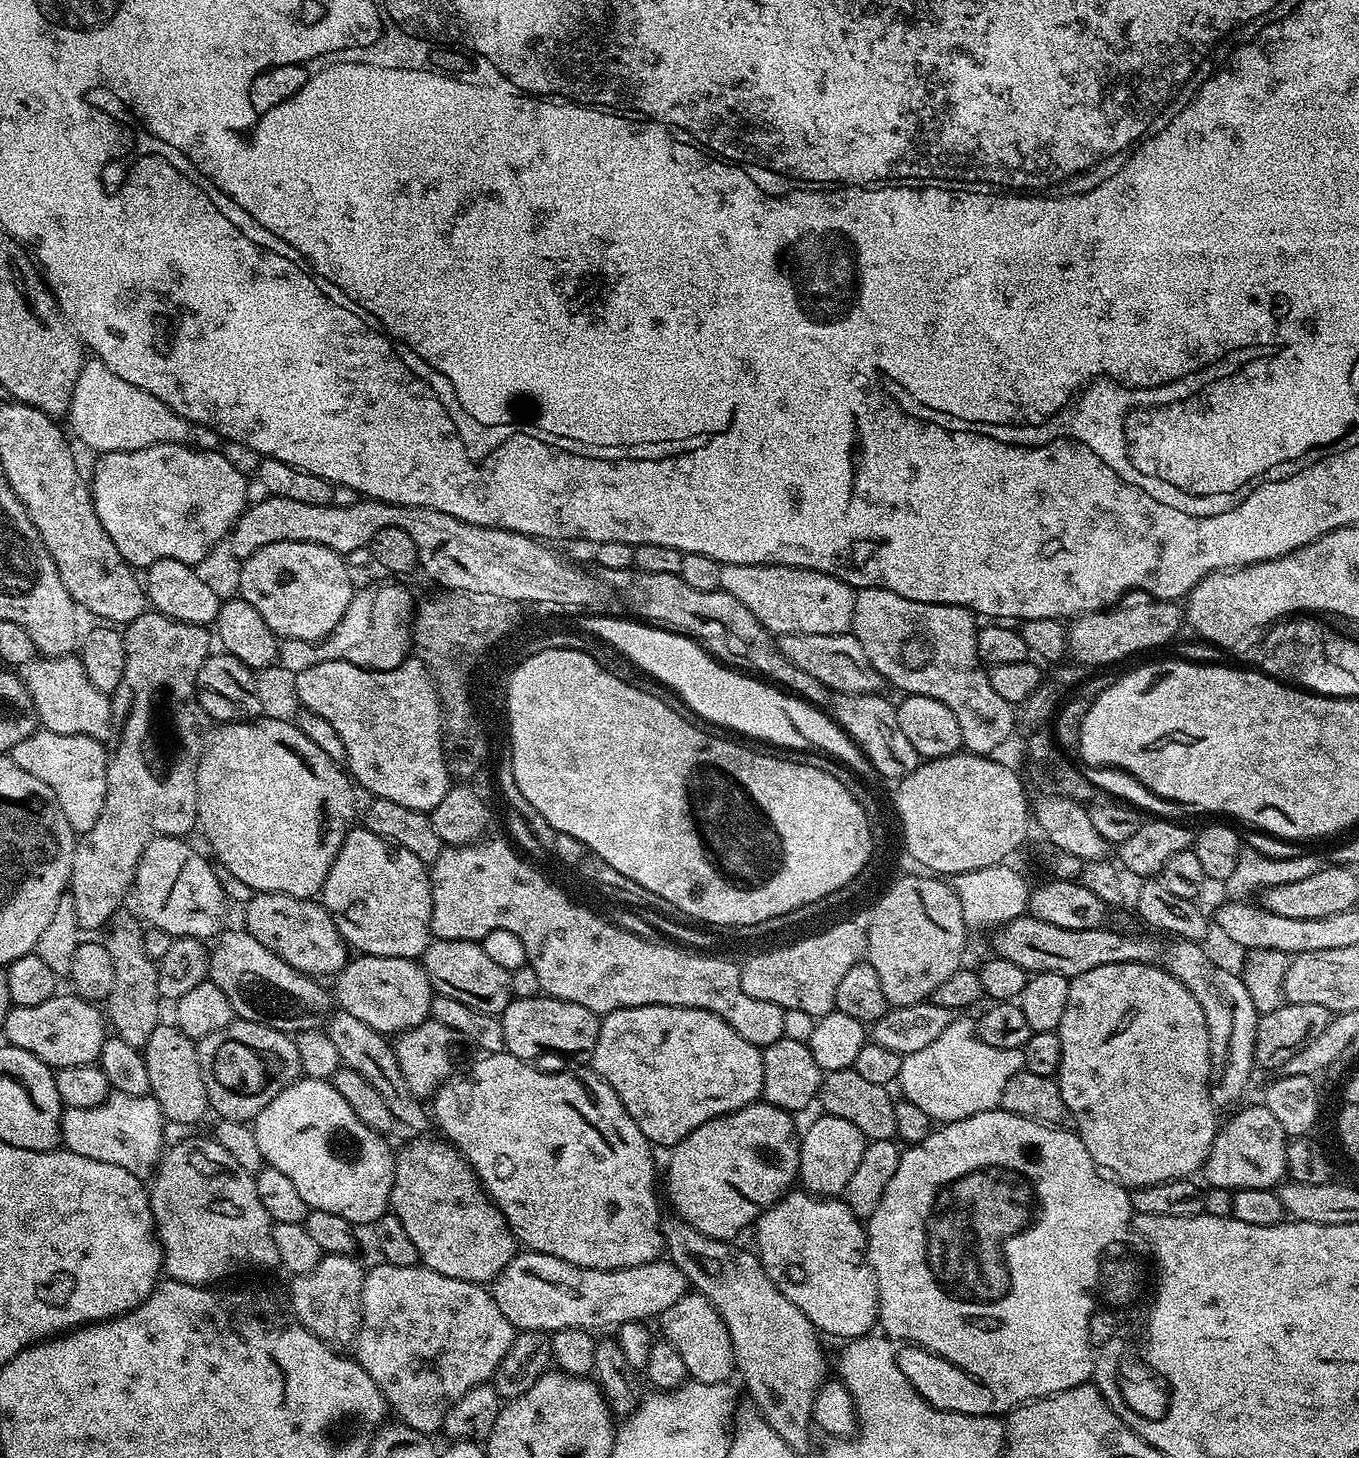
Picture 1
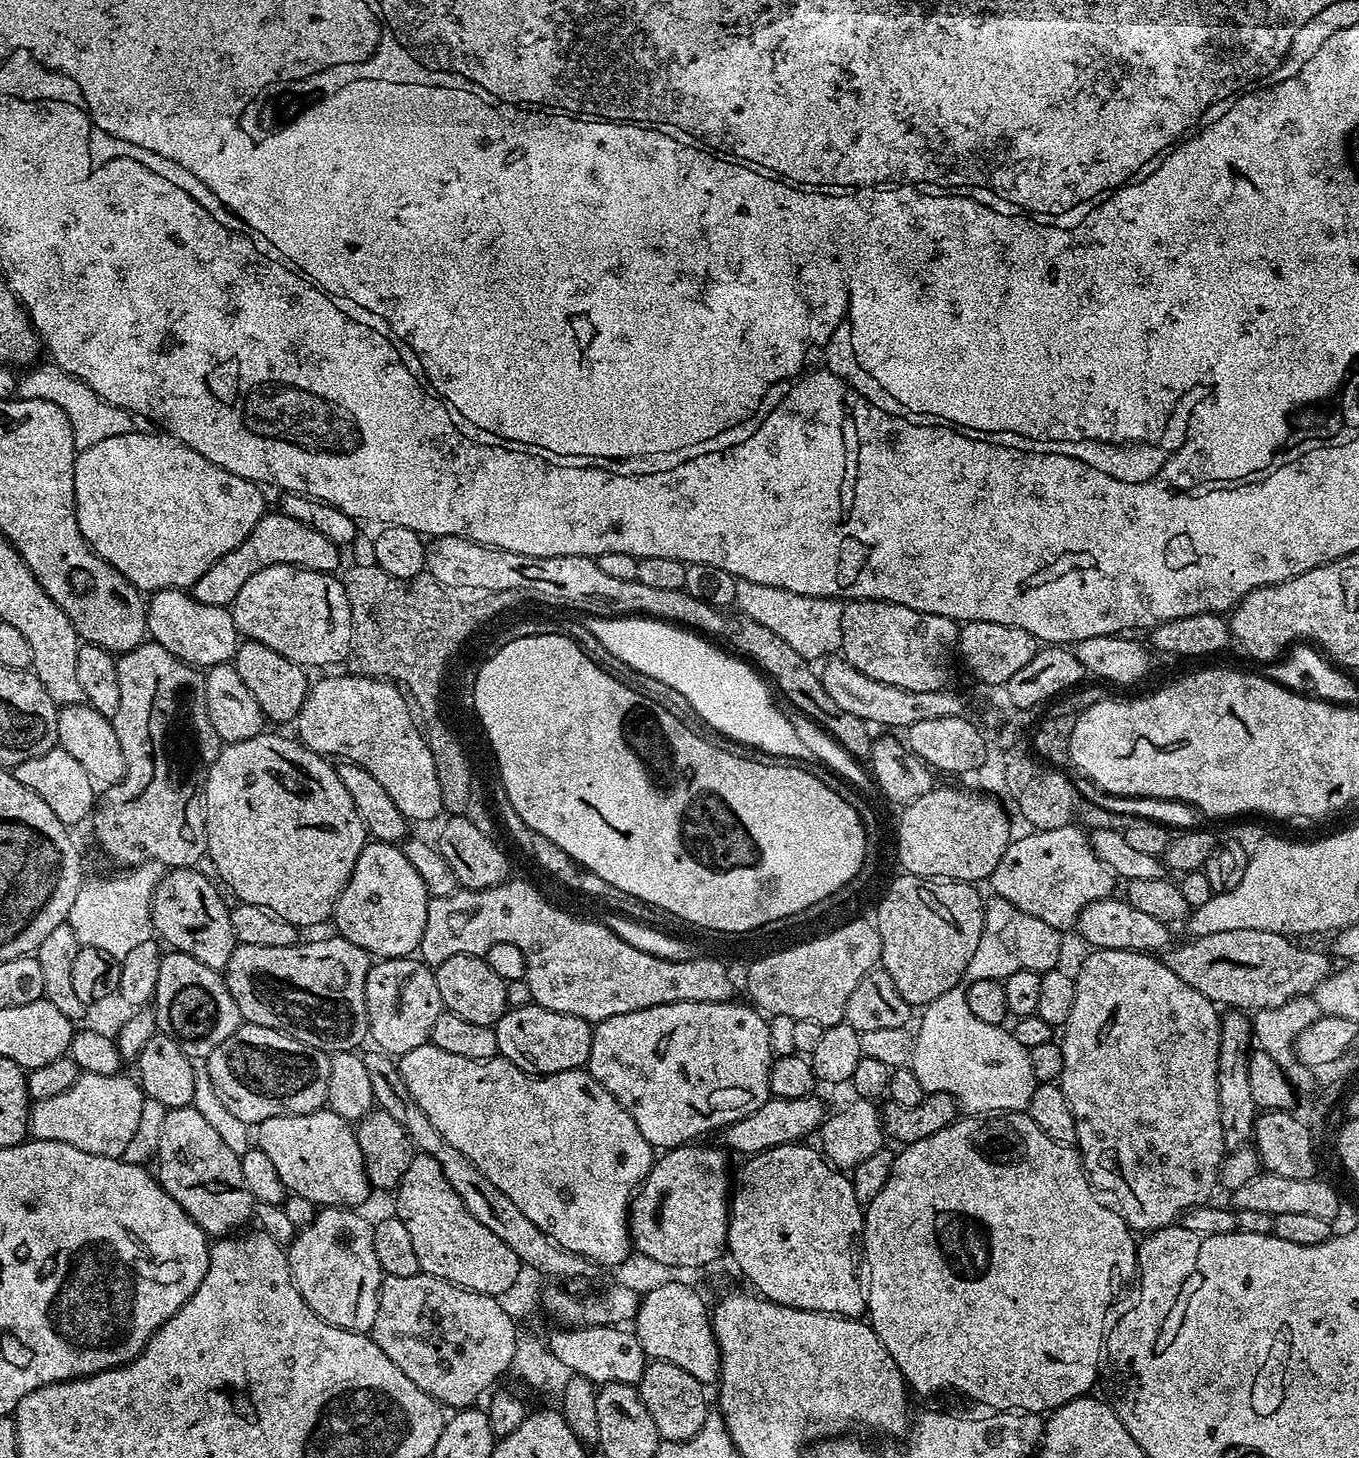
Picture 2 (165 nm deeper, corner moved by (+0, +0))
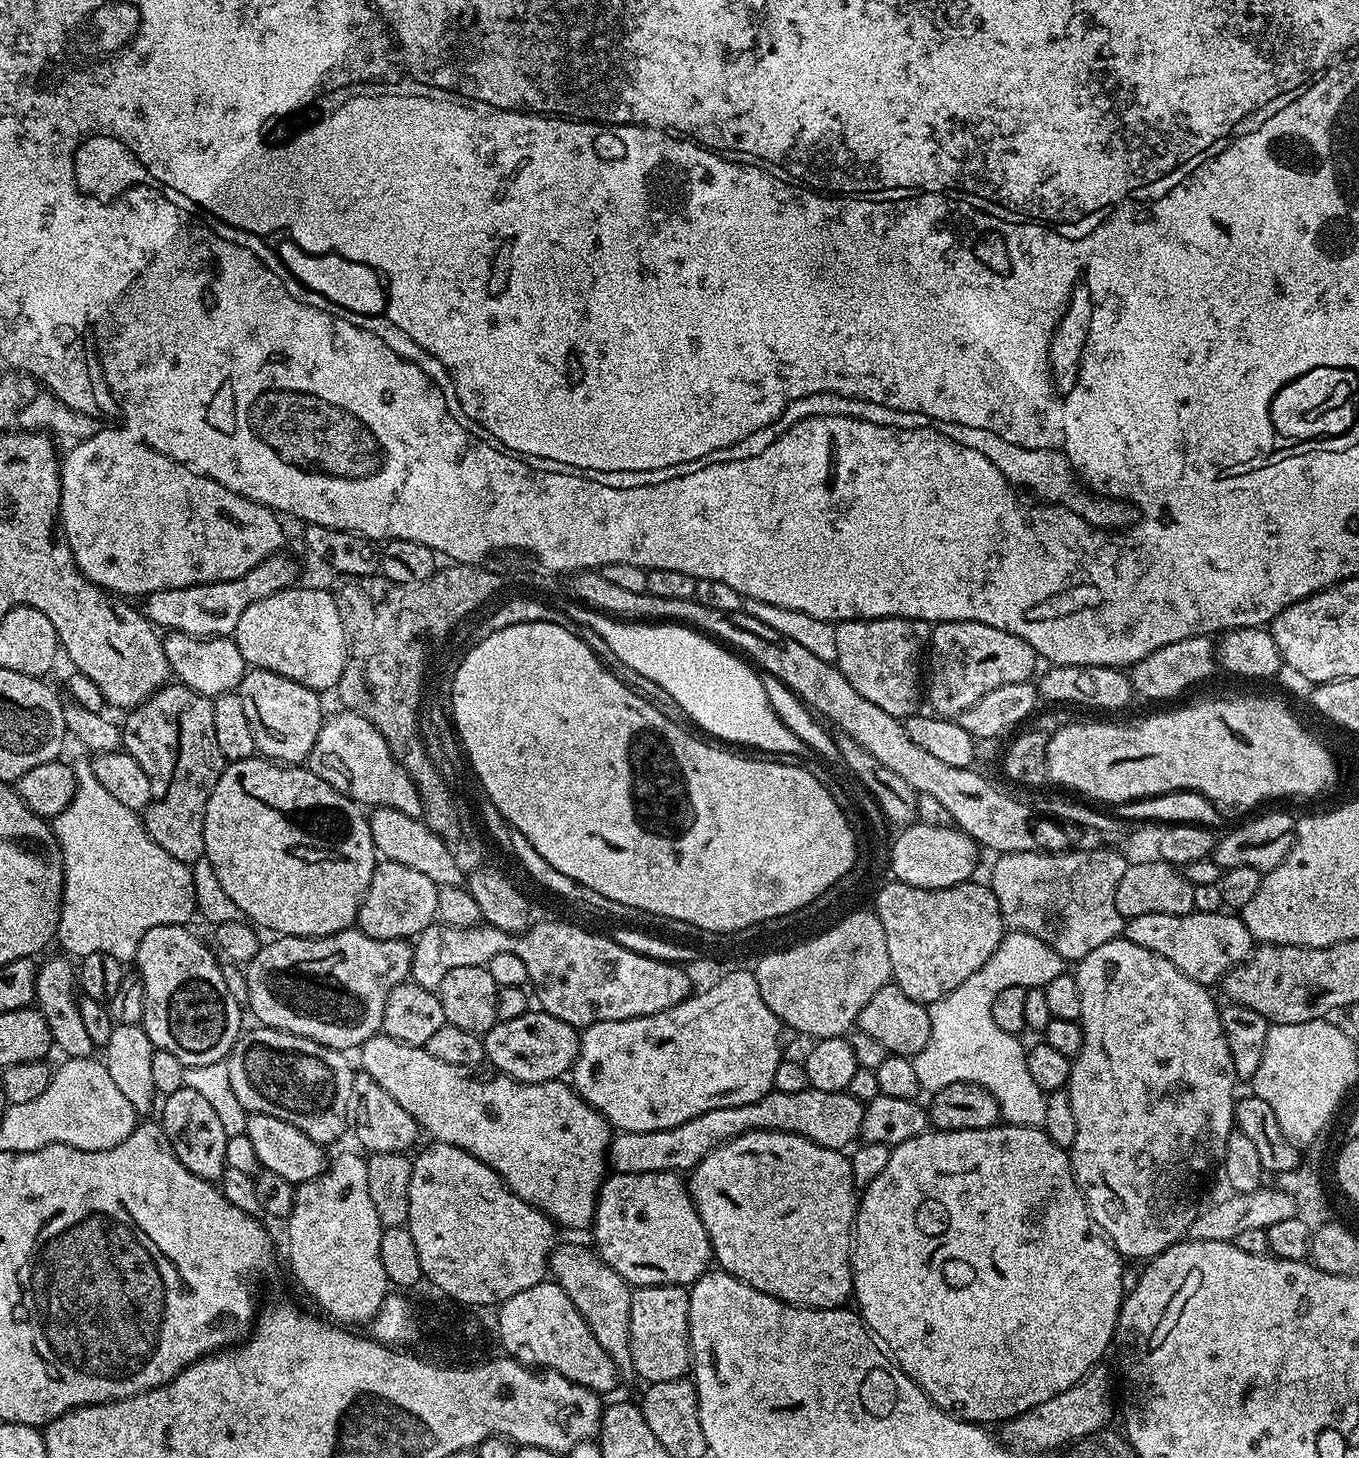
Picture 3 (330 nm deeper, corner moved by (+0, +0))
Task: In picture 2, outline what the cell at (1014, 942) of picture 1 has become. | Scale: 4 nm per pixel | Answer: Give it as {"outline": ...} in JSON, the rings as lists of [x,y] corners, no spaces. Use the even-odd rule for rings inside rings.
{"outline":[[[1222,930],[1214,934],[1188,938],[1185,944],[1174,944],[1163,953],[1164,965],[1174,970],[1174,974],[1178,974],[1178,978],[1182,978],[1186,986],[1194,986],[1198,994],[1202,994],[1213,1004],[1228,1004],[1224,1006],[1232,1010],[1277,1008],[1295,1000],[1297,996],[1308,996],[1315,993],[1317,986],[1334,968],[1327,951],[1315,952],[1312,948],[1303,948],[1300,945],[1303,943],[1297,942],[1293,937],[1274,934],[1270,930]]]}

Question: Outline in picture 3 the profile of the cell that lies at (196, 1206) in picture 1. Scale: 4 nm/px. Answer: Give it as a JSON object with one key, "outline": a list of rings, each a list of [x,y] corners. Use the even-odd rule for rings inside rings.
{"outline":[[[183,1087],[174,1094],[164,1096],[164,1109],[158,1113],[158,1123],[164,1129],[166,1138],[182,1166],[198,1178],[219,1181],[226,1167],[226,1142],[228,1135],[222,1130],[222,1122],[212,1107],[202,1099],[202,1094]]]}

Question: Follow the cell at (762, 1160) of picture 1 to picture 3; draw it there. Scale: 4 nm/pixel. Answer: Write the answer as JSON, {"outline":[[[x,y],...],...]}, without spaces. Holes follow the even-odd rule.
{"outline":[[[616,1172],[609,1175],[600,1188],[599,1198],[596,1199],[596,1215],[592,1218],[590,1235],[596,1239],[594,1248],[598,1255],[626,1283],[636,1288],[659,1284],[691,1286],[697,1278],[709,1271],[714,1260],[706,1226],[702,1226],[698,1218],[685,1177],[675,1172],[655,1172],[654,1174]]]}

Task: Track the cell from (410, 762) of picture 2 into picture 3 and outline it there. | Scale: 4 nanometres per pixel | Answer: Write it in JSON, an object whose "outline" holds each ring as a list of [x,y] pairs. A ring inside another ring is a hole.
{"outline":[[[340,710],[337,716],[329,715],[325,719],[306,764],[315,776],[322,778],[322,782],[330,782],[334,790],[361,806],[393,808],[402,814],[423,817],[422,798],[416,783],[392,756],[386,738],[367,718],[356,712]]]}

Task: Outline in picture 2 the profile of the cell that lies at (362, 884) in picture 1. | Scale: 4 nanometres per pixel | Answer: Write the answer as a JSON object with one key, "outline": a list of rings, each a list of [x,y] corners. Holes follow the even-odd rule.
{"outline":[[[383,842],[365,843],[362,854],[358,854],[358,862],[354,862],[354,870],[336,903],[335,931],[342,938],[346,938],[346,942],[354,942],[354,946],[366,950],[373,958],[389,960],[399,956],[412,956],[419,949],[422,934],[426,930],[429,899],[426,886],[422,878],[418,878],[418,870],[410,866],[410,858],[406,858],[403,847]]]}

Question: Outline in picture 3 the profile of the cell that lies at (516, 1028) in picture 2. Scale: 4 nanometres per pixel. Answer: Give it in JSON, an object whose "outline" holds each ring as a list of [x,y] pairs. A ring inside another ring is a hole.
{"outline":[[[530,1010],[522,1014],[522,1018],[497,1020],[482,1037],[487,1063],[522,1084],[567,1077],[580,1052],[580,1038],[581,1033],[577,1029],[543,1010]]]}

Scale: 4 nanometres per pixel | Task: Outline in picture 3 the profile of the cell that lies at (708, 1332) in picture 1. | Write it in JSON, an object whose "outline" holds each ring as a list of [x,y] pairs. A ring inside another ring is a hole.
{"outline":[[[659,1284],[658,1286],[646,1286],[645,1288],[636,1288],[632,1294],[630,1302],[630,1354],[634,1358],[636,1375],[642,1381],[648,1384],[657,1384],[658,1382],[670,1382],[671,1380],[683,1380],[689,1375],[692,1366],[692,1343],[688,1341],[688,1288],[679,1284]]]}

